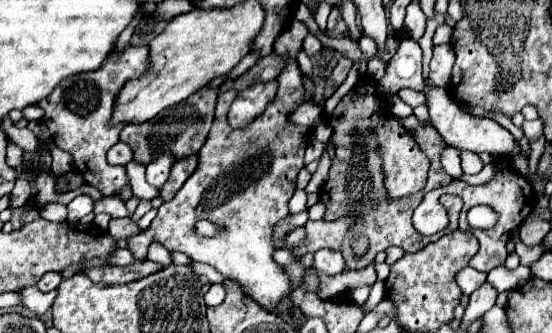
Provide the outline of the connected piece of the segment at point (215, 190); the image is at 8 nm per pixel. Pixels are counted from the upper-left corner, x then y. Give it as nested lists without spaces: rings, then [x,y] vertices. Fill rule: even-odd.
[[[293,20],[291,26],[275,42],[273,52],[283,54],[289,60],[283,72],[277,76],[279,92],[269,108],[245,130],[231,130],[229,124],[225,124],[227,110],[237,92],[219,94],[213,120],[215,124],[209,132],[207,142],[199,150],[197,170],[181,186],[175,198],[159,208],[159,214],[145,232],[127,238],[127,248],[137,260],[147,258],[151,242],[159,242],[167,250],[185,252],[195,262],[209,264],[223,276],[239,282],[241,290],[265,310],[275,310],[275,306],[291,294],[289,278],[283,272],[283,266],[271,260],[275,250],[271,232],[275,222],[289,216],[289,200],[295,192],[295,178],[305,166],[303,154],[309,142],[309,130],[287,122],[293,108],[297,108],[305,100],[303,74],[295,60],[305,36],[307,26],[299,20]],[[289,48],[293,48],[293,56],[289,54]],[[199,220],[209,220],[221,226],[221,238],[199,238],[195,234],[195,224]]]

